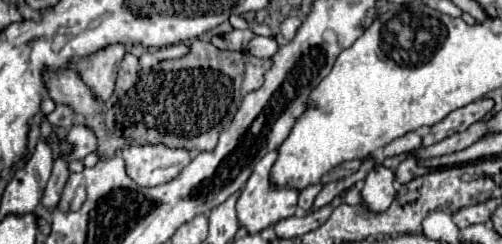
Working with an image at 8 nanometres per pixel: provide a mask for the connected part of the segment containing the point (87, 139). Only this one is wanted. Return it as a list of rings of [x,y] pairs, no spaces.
[[[84,124],[72,126],[72,130],[68,132],[66,140],[74,144],[74,152],[70,154],[70,160],[82,160],[88,154],[95,152],[98,147],[96,134],[88,126],[84,126]]]

